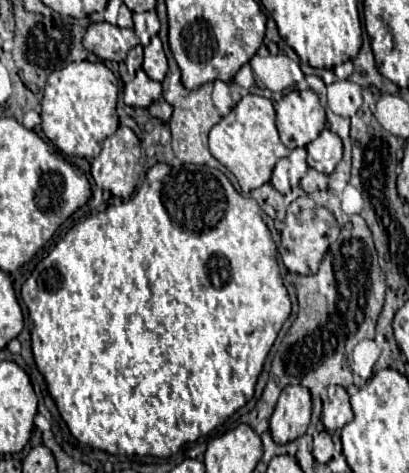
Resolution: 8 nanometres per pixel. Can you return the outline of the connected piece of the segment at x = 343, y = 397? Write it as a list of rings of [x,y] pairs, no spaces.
[[[338,385],[328,387],[326,389],[326,399],[324,399],[324,413],[322,413],[324,427],[328,431],[338,431],[348,421],[352,421],[352,409],[350,409],[346,389],[338,387]]]

